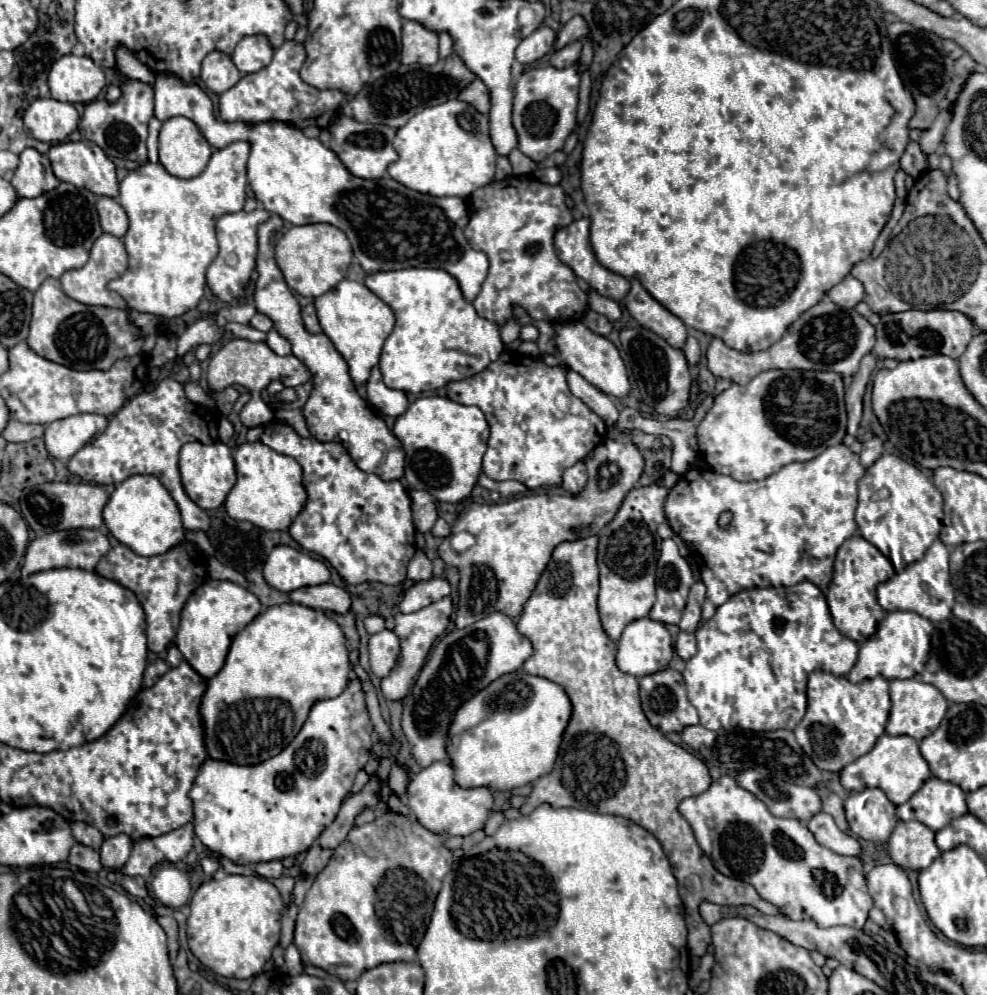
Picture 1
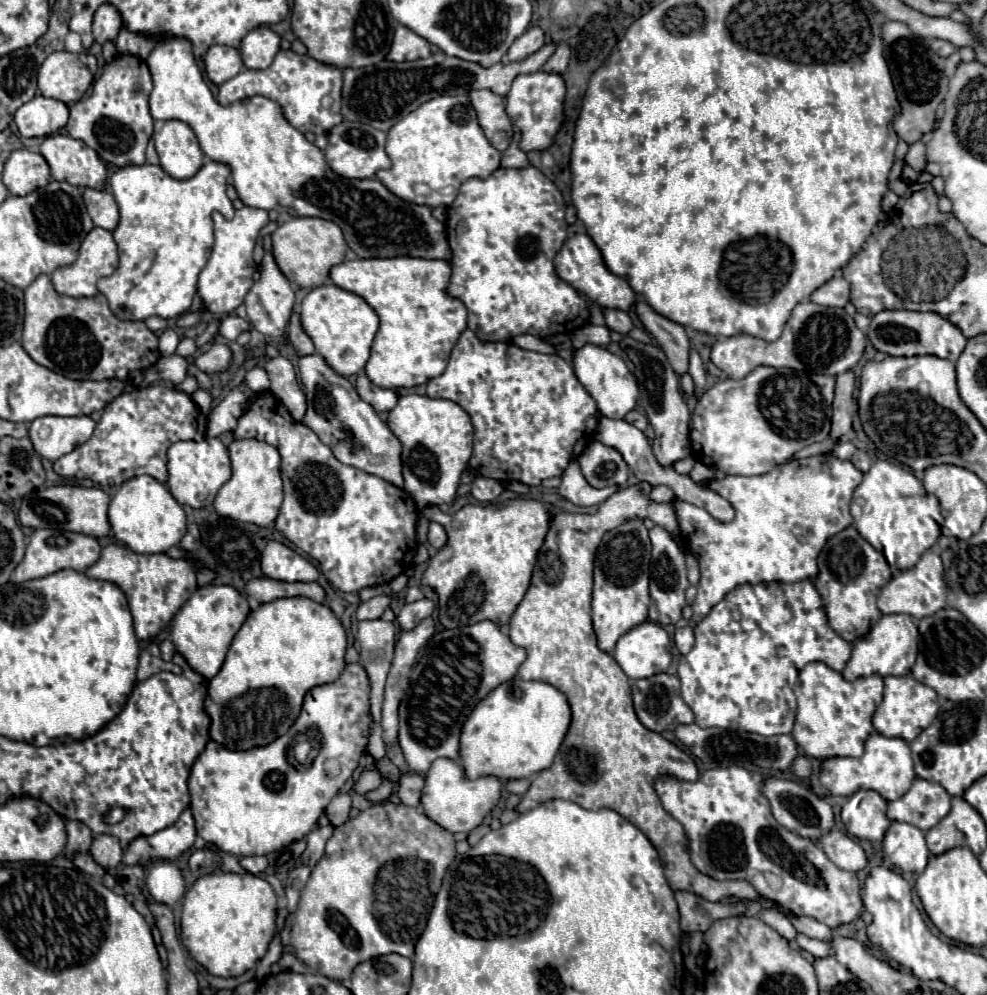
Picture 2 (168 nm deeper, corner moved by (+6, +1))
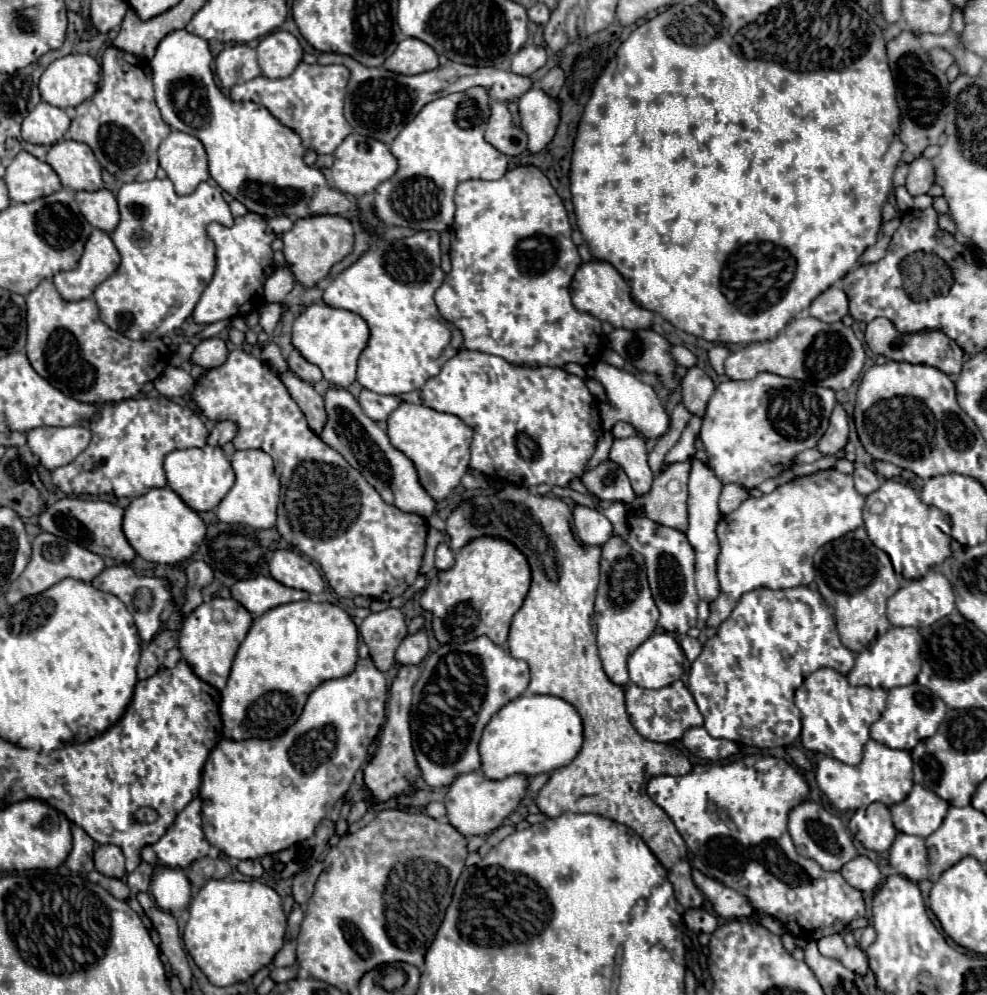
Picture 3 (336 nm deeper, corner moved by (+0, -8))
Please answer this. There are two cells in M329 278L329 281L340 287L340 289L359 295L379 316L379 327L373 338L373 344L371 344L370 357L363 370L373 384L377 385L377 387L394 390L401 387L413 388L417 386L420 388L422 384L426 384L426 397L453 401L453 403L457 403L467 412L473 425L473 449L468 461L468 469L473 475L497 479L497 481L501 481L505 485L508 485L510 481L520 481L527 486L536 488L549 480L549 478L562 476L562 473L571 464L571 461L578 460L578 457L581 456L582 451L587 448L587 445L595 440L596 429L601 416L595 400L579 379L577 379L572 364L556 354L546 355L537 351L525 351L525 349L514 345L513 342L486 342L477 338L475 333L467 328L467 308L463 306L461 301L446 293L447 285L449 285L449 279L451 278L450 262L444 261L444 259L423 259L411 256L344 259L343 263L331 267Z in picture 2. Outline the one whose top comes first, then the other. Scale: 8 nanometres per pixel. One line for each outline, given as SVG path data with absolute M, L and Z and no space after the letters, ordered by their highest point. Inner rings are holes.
M397 256L344 259L331 267L332 284L359 295L379 316L379 327L364 367L367 378L385 389L420 388L443 373L456 341L467 328L467 308L447 295L450 262Z
M464 329L463 333L461 333L461 336L459 336L459 339L456 341L456 345L453 346L447 367L445 367L443 373L440 373L439 377L427 381L426 386L426 397L453 401L453 403L460 405L462 409L467 412L469 418L471 418L471 424L473 425L473 449L468 461L468 469L473 475L497 479L497 481L501 481L501 483L505 485L508 485L510 481L520 481L527 486L536 488L549 480L549 478L562 476L562 473L565 468L571 464L571 461L578 460L582 451L596 438L596 429L601 416L595 400L585 389L584 385L581 384L579 379L577 379L572 364L556 354L546 355L540 352L538 353L537 351L525 351L525 349L514 345L513 342L481 341L471 329Z

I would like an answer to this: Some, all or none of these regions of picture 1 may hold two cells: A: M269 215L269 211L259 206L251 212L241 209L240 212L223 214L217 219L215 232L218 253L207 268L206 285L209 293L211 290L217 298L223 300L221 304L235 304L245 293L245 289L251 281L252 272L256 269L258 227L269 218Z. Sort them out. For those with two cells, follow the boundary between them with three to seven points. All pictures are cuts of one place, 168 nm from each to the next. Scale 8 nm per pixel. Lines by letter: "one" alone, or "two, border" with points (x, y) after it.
A: one

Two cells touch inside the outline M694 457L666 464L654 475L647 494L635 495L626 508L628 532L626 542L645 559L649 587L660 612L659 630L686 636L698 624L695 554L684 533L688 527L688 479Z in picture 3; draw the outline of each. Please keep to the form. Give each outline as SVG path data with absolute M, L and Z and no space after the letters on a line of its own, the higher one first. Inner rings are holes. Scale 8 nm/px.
M688 457L683 461L666 464L662 470L654 475L651 489L647 494L635 495L632 502L628 502L628 511L634 511L640 517L668 526L679 532L687 531L688 527L688 479L694 457Z
M634 511L626 514L628 532L626 542L645 559L649 587L660 612L659 630L686 636L687 631L698 624L698 602L696 589L695 554L687 540L687 535L668 526L660 526Z

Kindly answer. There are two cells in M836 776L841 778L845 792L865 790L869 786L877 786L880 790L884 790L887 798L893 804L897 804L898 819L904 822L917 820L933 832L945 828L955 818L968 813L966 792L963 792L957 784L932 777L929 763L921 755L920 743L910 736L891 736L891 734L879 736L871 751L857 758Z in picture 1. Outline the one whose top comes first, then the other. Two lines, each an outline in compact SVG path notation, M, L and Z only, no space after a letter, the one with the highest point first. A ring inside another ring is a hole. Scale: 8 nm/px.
M883 734L879 736L871 751L857 758L836 776L841 778L845 792L849 790L857 792L857 790L865 790L869 786L877 786L880 790L884 790L887 798L893 804L900 806L907 802L929 777L932 777L932 772L929 769L929 763L921 755L920 743L910 736Z
M929 777L907 802L896 809L898 819L904 822L917 820L933 832L968 813L966 792L957 784L936 777Z

